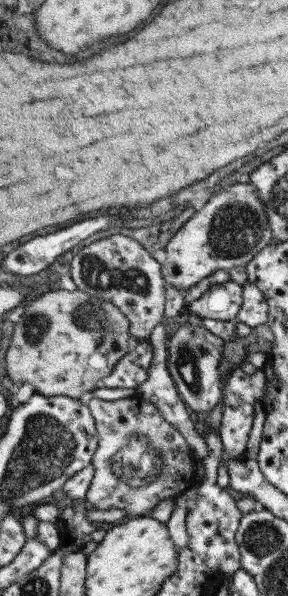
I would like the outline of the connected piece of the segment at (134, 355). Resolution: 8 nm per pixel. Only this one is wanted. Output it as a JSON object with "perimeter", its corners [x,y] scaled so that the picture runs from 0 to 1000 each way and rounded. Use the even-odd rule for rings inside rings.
{"perimeter":[[[465,574],[441,594],[389,617],[375,631],[354,633],[347,648],[368,651],[462,651],[493,644],[517,619],[524,586],[514,574]]]}

